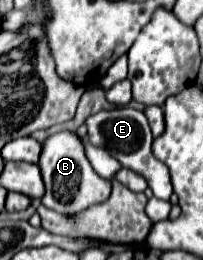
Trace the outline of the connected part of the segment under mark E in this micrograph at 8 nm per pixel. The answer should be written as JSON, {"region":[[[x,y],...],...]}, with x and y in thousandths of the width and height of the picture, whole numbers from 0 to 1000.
{"region":[[[552,415],[552,423],[433,446],[424,485],[433,485],[433,538],[463,562],[512,569],[611,646],[640,646],[670,669],[709,677],[778,769],[837,769],[857,731],[828,677],[828,646],[749,592],[749,508],[739,508],[709,431],[660,423],[660,415]]]}

